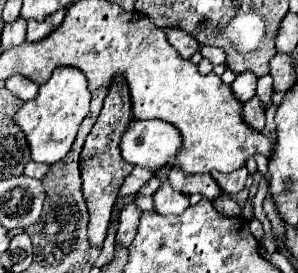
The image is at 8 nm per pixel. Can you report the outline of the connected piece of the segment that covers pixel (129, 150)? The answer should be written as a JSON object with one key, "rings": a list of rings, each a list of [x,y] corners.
{"rings":[[[136,120],[122,136],[120,148],[122,148],[122,158],[126,162],[156,172],[168,164],[174,164],[174,156],[178,156],[182,148],[182,136],[178,134],[178,128],[174,128],[164,120]]]}

